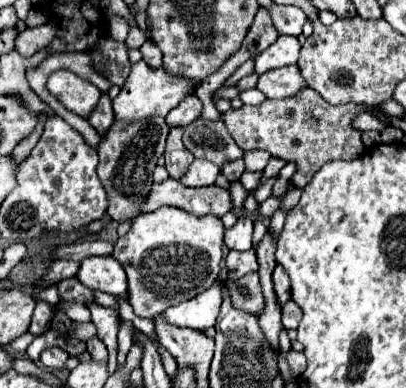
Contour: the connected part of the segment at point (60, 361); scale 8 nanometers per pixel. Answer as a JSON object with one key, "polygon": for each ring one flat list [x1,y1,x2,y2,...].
{"polygon":[[54,346,54,348,46,348,40,354,40,364,46,366,46,368,50,368,50,370,60,370,68,358,70,358,70,354,66,350]]}

